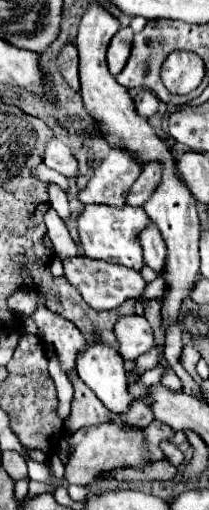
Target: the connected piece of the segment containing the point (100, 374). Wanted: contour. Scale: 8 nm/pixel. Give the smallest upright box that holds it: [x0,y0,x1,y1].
[76,331,132,415]

